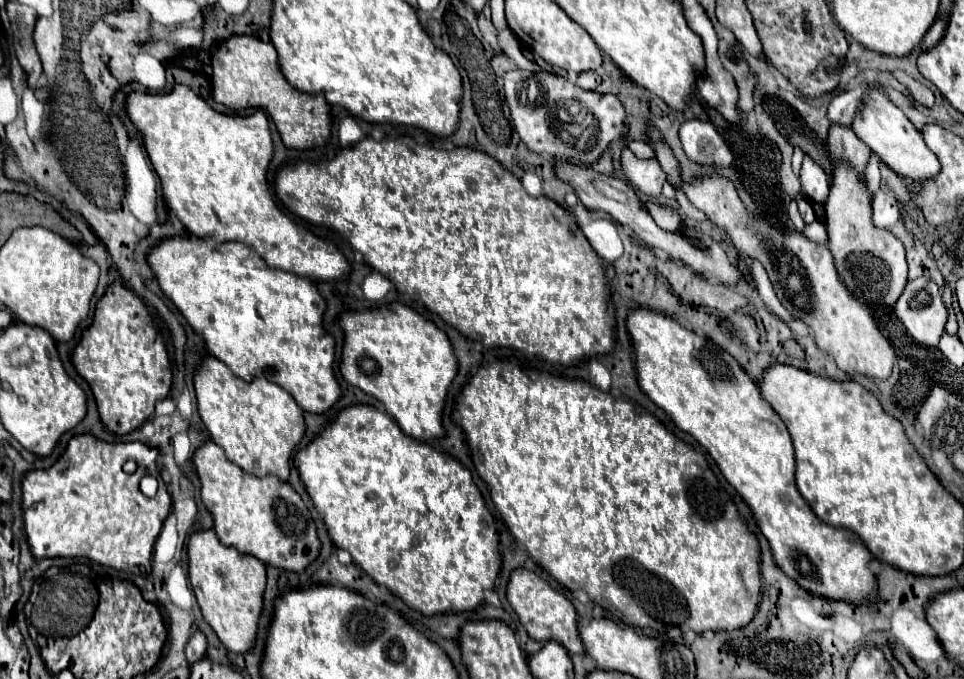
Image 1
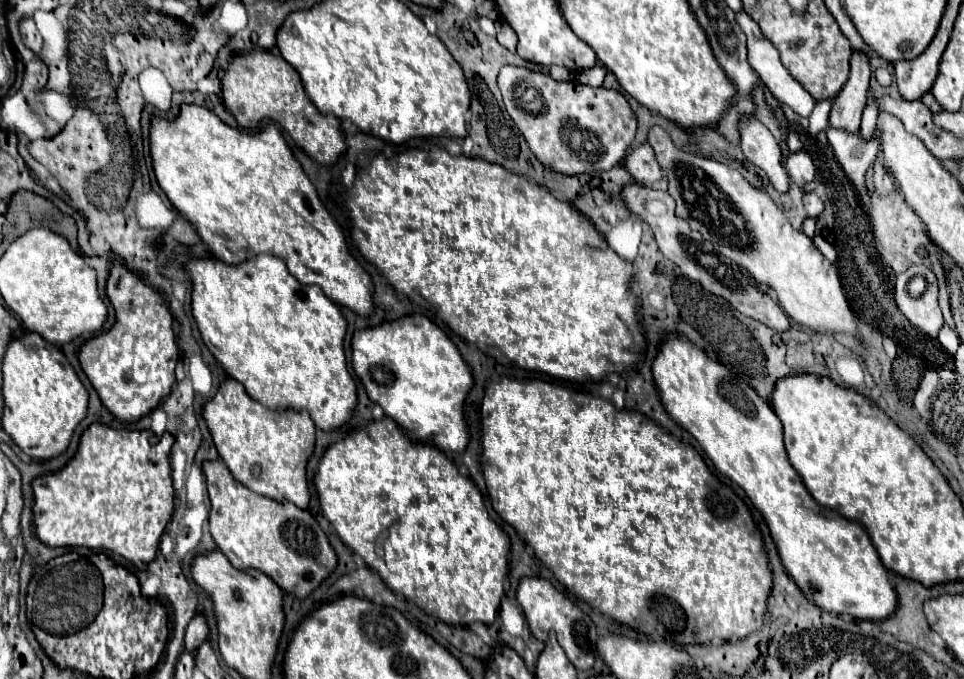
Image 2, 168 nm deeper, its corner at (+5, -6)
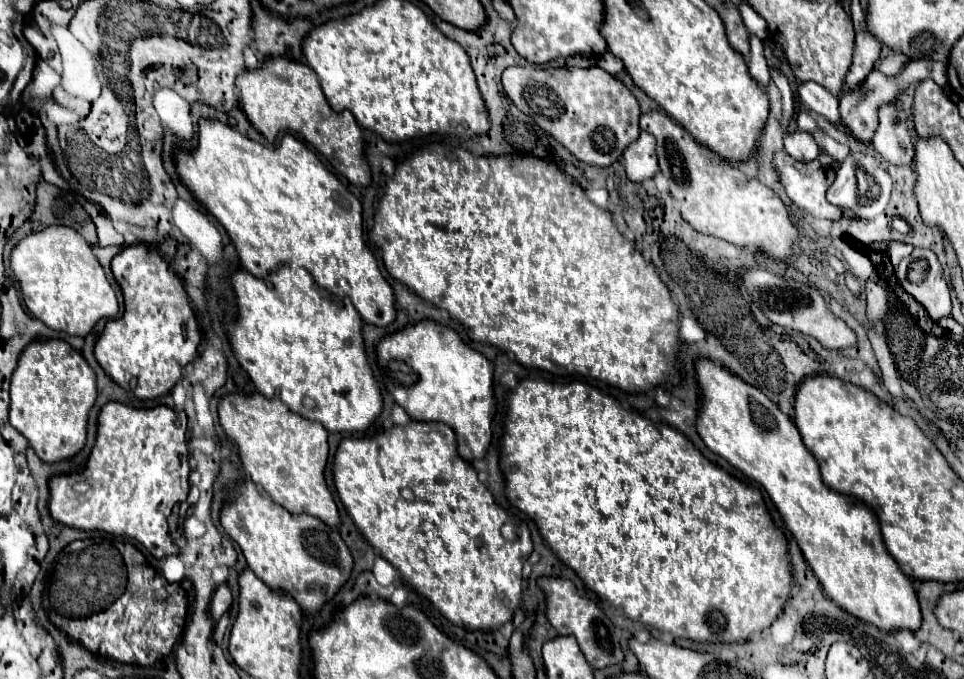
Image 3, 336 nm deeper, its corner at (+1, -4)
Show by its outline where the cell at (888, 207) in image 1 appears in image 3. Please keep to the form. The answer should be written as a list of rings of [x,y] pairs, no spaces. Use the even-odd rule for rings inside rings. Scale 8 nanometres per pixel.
[[[892,103],[880,107],[880,125],[874,133],[872,145],[880,159],[888,165],[910,165],[914,157],[912,131],[906,125],[906,115]]]

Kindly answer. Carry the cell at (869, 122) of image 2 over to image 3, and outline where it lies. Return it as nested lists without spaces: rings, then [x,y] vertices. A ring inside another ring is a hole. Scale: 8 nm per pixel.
[[[893,51],[880,64],[879,70],[885,76],[893,76],[900,72],[901,68],[909,61],[909,58],[902,53]]]

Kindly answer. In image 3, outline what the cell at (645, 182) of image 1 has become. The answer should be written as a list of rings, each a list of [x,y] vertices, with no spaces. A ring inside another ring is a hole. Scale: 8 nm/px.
[[[640,133],[640,137],[624,151],[622,155],[624,169],[630,181],[646,181],[658,173],[658,157],[656,157],[656,141],[650,133]]]

